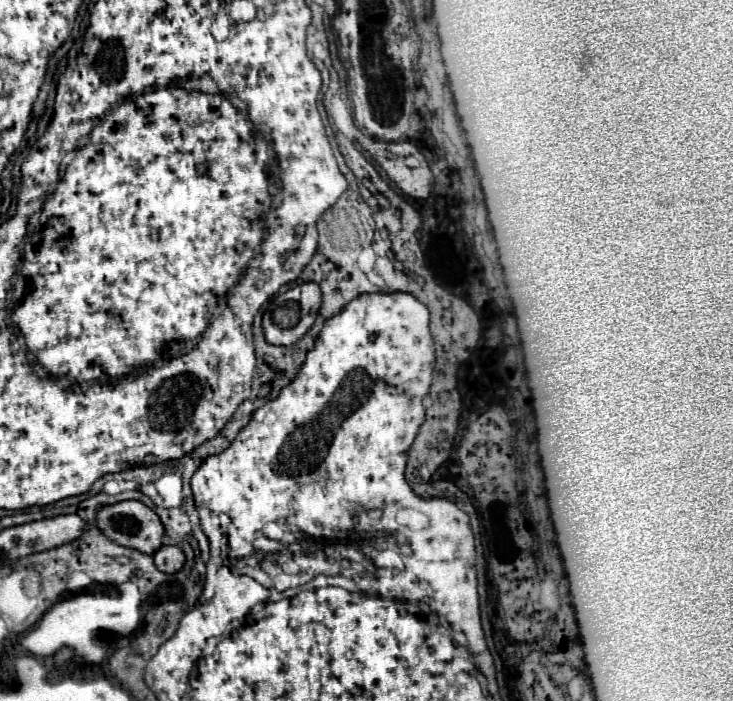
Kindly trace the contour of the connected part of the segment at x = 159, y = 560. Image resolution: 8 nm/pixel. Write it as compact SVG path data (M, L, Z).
M162 545L162 549L154 553L154 563L164 573L176 573L184 565L184 553L178 545Z

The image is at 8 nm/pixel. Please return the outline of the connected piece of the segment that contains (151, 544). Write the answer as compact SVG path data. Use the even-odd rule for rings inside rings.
M140 501L104 505L96 513L96 527L114 543L152 555L164 537L160 517Z

